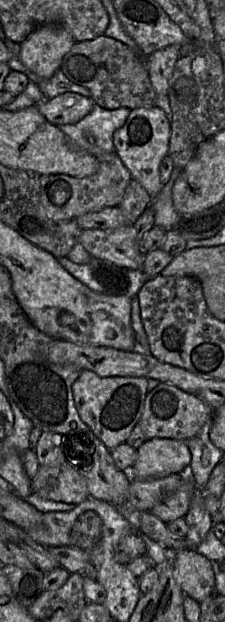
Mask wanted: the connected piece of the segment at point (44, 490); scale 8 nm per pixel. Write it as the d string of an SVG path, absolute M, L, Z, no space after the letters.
M67 462L55 467L40 466L31 483L33 492L47 500L78 505L89 497L86 480Z

